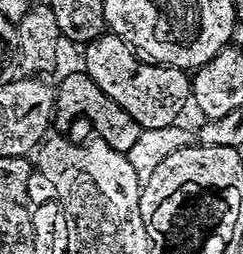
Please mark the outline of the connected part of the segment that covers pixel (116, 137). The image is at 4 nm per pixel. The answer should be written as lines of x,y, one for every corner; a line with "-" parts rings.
83,70
69,72
61,81
56,81
55,95
53,97
53,110
56,127
69,128
68,135
74,141
81,142
86,139
85,132
93,131
100,139
106,140
115,150
127,153
131,146
138,141
142,128

